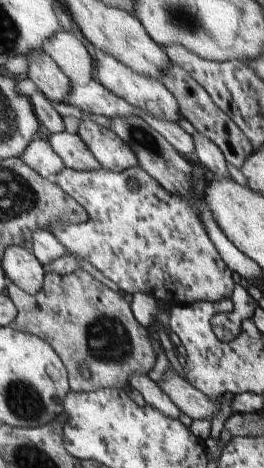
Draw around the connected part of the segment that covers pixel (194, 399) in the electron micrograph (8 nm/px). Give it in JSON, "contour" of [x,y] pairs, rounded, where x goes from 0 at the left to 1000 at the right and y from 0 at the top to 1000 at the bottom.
{"contour":[[[640,778],[640,788],[617,797],[614,812],[595,818],[659,865],[731,900],[739,895],[799,893],[830,878],[833,861],[784,848],[742,827],[678,806]]]}

